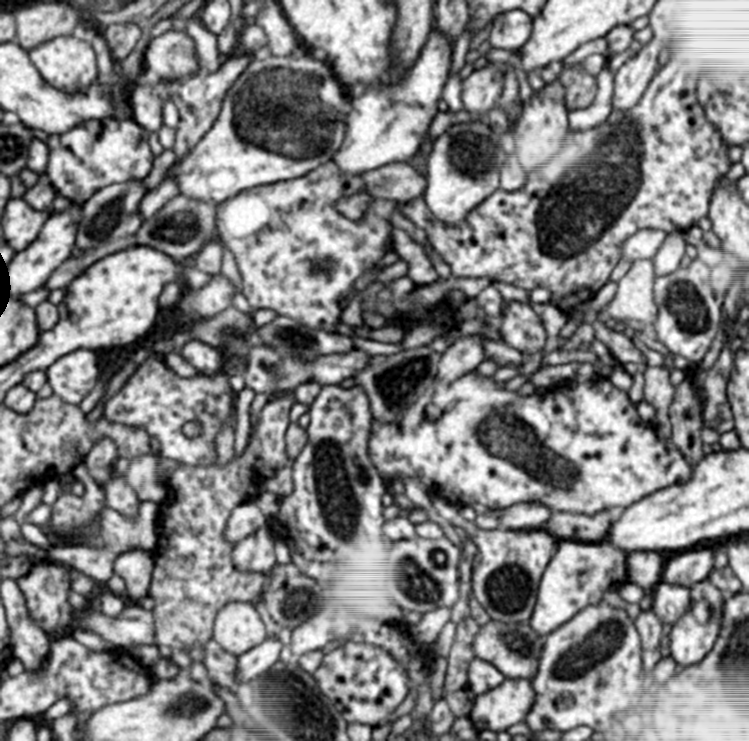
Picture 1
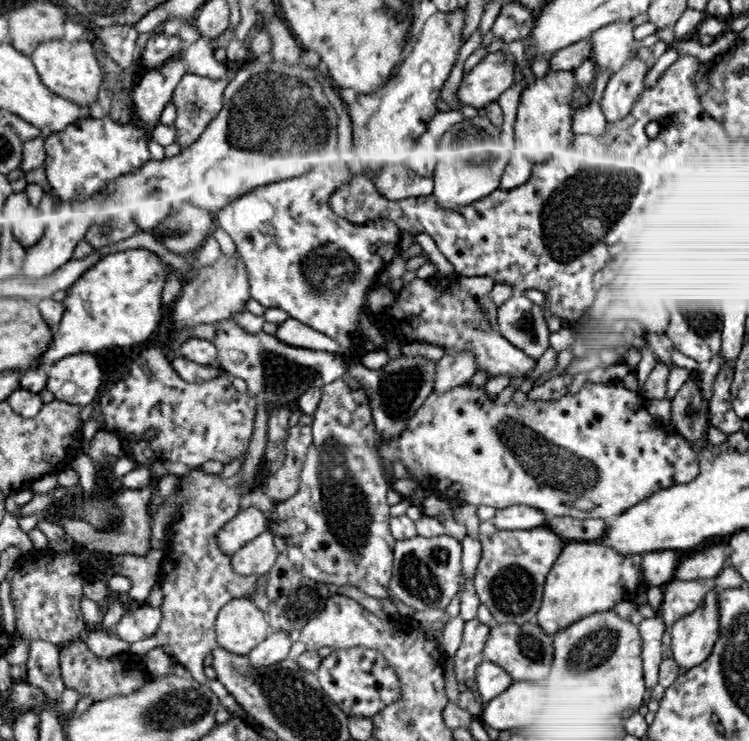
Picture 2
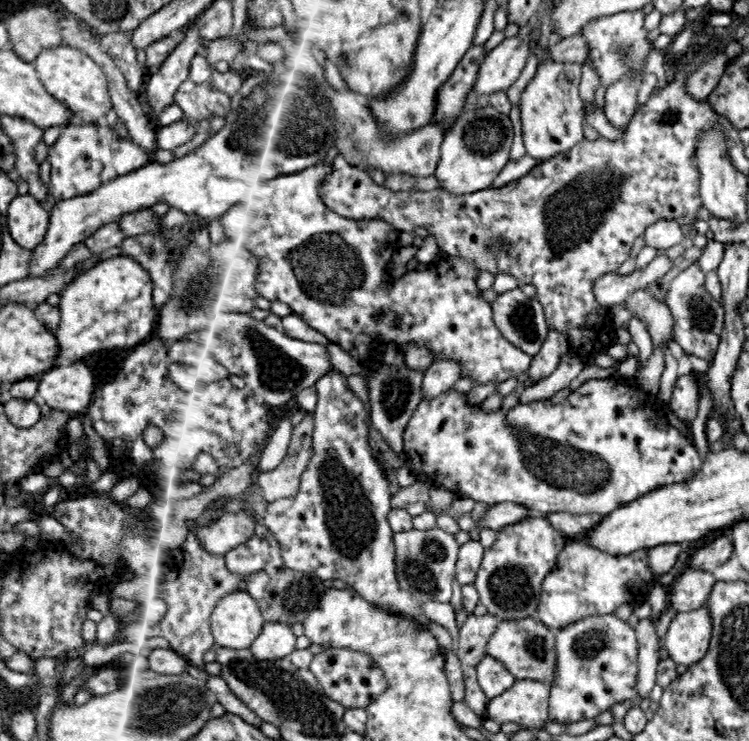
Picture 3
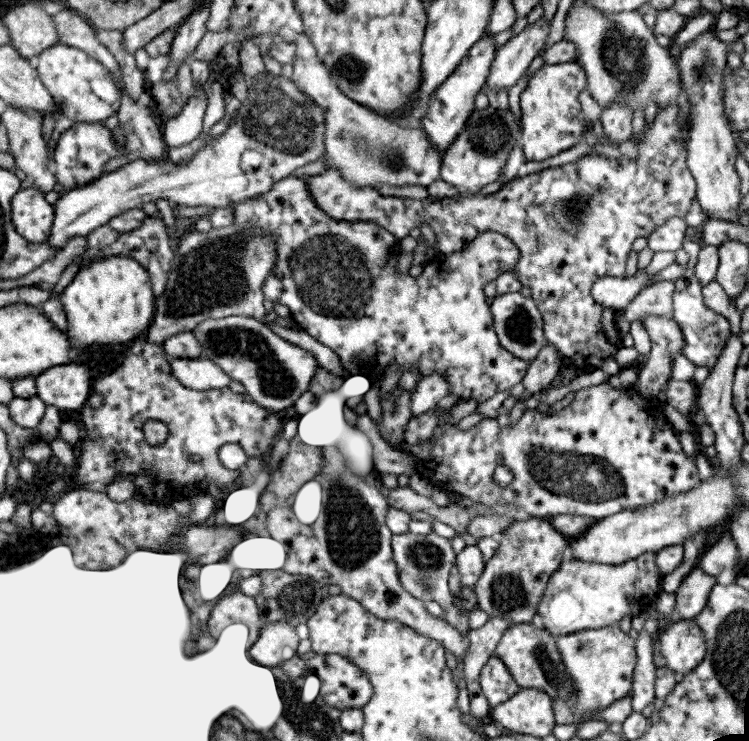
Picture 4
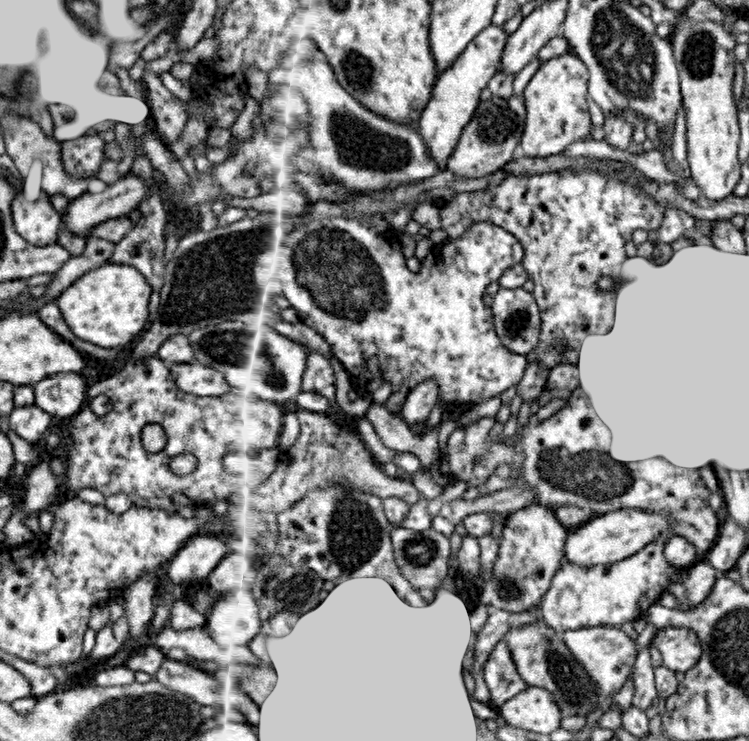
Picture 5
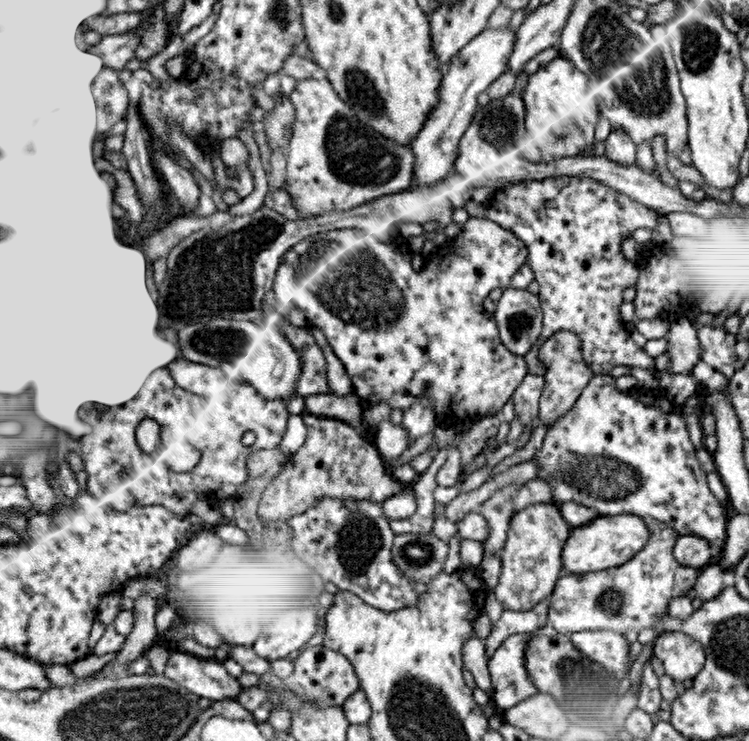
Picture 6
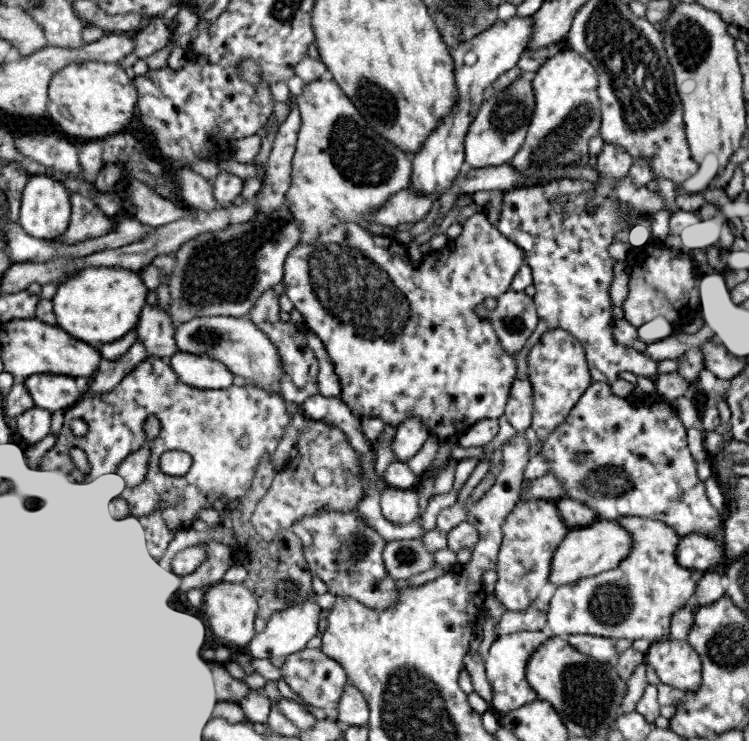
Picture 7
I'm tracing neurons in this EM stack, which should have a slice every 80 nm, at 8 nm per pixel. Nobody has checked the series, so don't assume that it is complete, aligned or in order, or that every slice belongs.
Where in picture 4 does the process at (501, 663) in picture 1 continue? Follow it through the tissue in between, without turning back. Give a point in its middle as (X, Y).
(530, 654)

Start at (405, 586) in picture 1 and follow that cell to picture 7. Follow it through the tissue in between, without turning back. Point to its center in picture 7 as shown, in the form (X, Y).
(402, 559)

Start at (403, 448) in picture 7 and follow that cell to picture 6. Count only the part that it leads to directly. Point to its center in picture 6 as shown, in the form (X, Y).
(418, 419)

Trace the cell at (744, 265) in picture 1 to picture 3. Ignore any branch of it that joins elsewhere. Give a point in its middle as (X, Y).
(722, 188)

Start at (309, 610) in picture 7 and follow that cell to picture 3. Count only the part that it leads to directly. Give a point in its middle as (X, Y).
(276, 641)

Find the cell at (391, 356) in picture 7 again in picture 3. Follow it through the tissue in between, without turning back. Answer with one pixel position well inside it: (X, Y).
(333, 272)

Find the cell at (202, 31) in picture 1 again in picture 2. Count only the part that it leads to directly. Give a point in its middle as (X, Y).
(197, 58)

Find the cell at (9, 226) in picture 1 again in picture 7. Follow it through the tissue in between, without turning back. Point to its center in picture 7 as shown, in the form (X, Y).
(47, 212)

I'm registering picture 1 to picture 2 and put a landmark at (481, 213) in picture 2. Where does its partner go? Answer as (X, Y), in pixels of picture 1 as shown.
(477, 213)

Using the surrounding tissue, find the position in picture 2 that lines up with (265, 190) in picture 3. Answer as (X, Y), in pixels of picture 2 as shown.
(269, 195)

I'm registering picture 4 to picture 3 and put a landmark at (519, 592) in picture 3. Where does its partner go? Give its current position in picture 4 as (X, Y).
(518, 597)

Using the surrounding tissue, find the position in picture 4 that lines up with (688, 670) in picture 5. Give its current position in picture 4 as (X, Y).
(687, 675)

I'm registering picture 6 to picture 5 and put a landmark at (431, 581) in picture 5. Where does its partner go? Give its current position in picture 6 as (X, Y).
(434, 582)

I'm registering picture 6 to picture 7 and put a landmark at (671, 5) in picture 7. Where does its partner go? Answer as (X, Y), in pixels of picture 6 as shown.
(667, 9)

